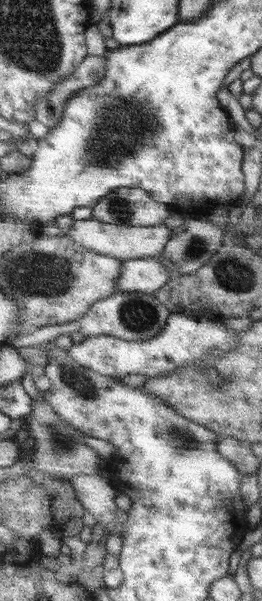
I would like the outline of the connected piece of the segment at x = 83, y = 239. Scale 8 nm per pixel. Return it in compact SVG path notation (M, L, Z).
M94 218L90 220L76 219L68 235L79 245L85 246L93 252L114 256L114 258L126 262L138 258L164 256L172 238L172 230L166 224L136 226L131 224L114 224Z

